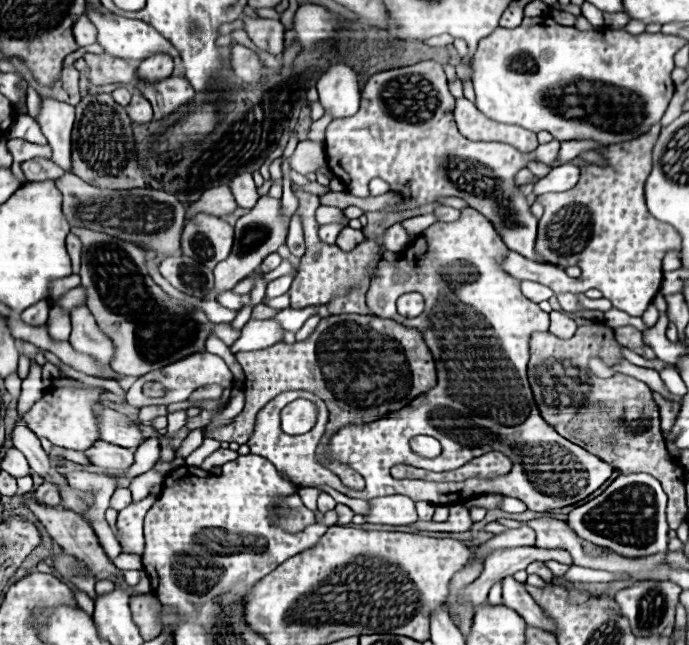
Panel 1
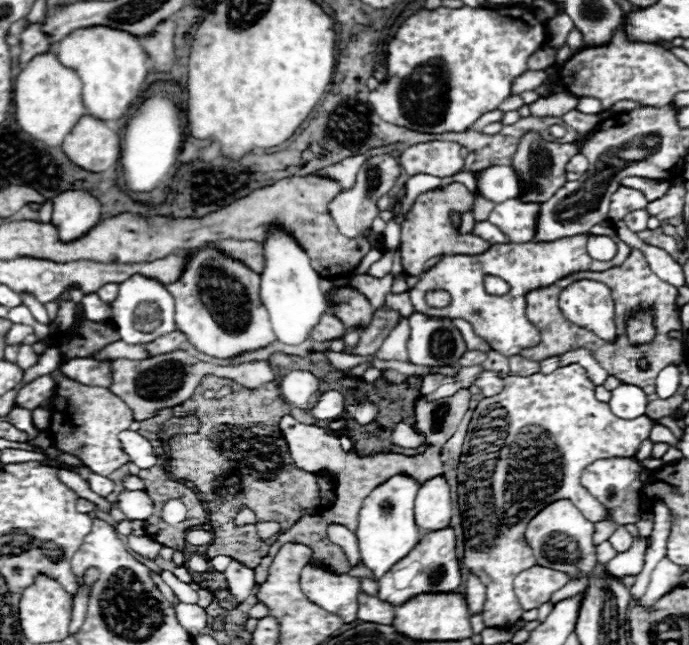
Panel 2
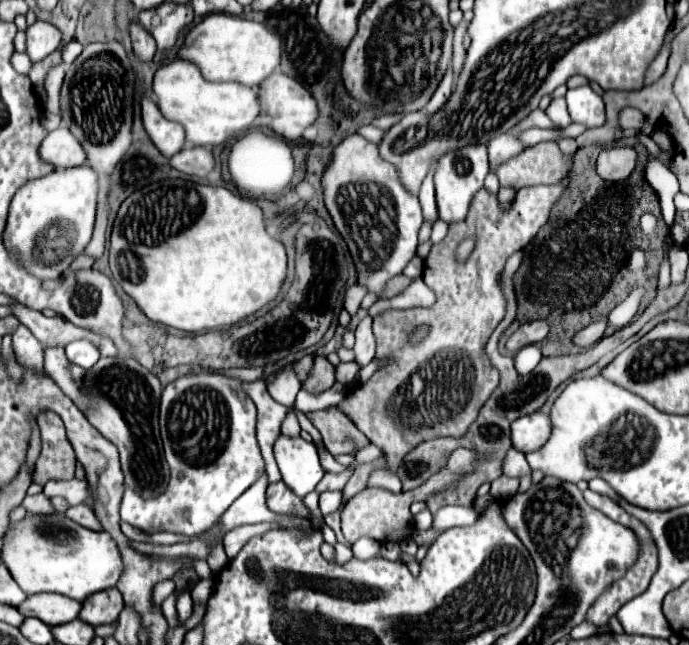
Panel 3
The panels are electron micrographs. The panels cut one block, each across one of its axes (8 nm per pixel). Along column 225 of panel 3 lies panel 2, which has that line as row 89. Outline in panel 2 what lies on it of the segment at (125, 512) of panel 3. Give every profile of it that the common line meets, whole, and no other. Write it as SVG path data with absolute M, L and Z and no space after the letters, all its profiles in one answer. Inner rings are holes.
M500 6L500 8L436 8L436 10L420 10L416 14L412 14L394 34L394 38L388 44L388 58L386 58L386 80L370 92L370 104L372 110L382 118L388 120L390 124L396 126L404 126L416 132L426 132L426 134L444 134L444 132L468 132L470 126L486 112L498 110L498 106L512 94L512 82L514 78L518 78L520 74L524 74L528 70L528 58L540 50L546 42L546 24L540 22L534 12L526 6Z

